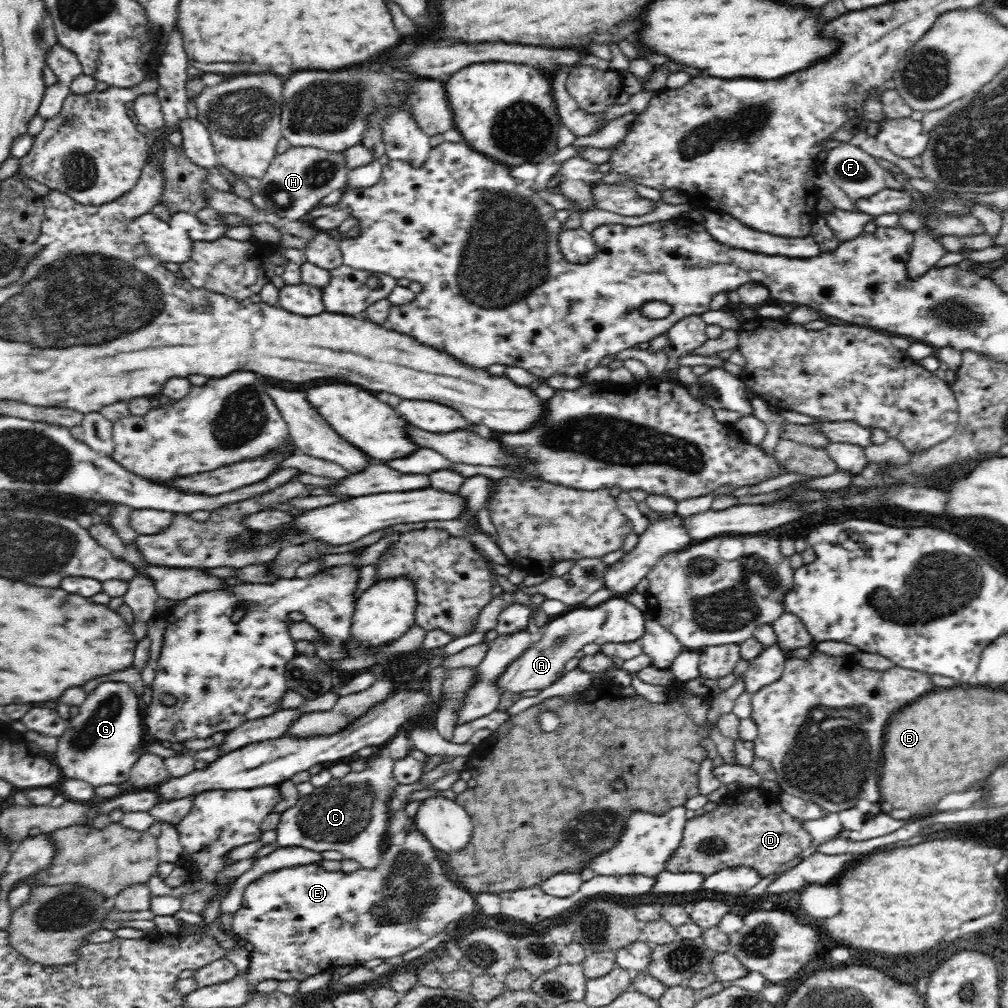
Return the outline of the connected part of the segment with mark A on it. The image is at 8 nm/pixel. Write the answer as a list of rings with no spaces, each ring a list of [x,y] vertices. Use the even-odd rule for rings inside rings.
[[[624,595],[613,596],[610,600],[594,607],[577,606],[562,615],[552,617],[542,628],[540,636],[534,637],[533,644],[510,661],[510,664],[506,664],[506,670],[503,670],[502,676],[496,676],[494,685],[498,689],[498,695],[502,696],[504,693],[516,693],[518,695],[521,692],[526,692],[526,690],[538,690],[538,692],[546,690],[566,674],[564,670],[569,658],[576,656],[576,653],[582,650],[586,644],[592,644],[592,642],[599,645],[607,642],[620,644],[640,641],[641,636],[645,633],[645,618],[645,612],[627,601]]]

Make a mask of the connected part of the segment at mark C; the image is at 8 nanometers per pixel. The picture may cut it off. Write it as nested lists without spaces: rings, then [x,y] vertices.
[[[387,755],[376,757],[370,762],[370,768],[363,772],[352,772],[342,780],[334,780],[324,788],[315,788],[314,793],[301,796],[295,806],[282,812],[280,823],[277,825],[277,844],[279,847],[302,846],[307,850],[336,851],[342,853],[343,858],[357,860],[364,869],[375,869],[381,859],[380,842],[384,841],[388,824],[393,814],[393,800],[390,790],[397,786],[392,770],[394,760]]]

